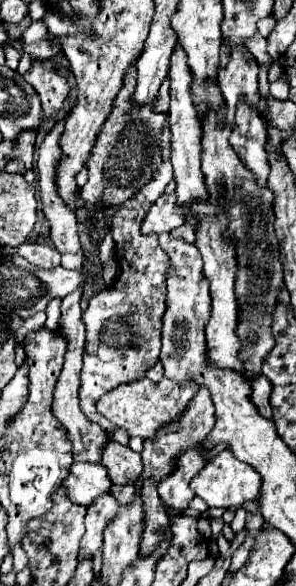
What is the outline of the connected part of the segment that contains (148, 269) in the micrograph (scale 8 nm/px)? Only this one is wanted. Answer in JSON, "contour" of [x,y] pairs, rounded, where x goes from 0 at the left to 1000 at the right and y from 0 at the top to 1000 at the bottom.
{"contour":[[[568,206],[554,210],[547,227],[534,230],[534,251],[547,258],[547,278],[520,288],[520,305],[507,305],[507,312],[493,312],[493,319],[480,319],[480,326],[466,326],[466,333],[446,333],[378,370],[378,394],[372,398],[385,408],[385,435],[392,435],[392,445],[405,449],[405,473],[392,476],[385,486],[358,490],[351,497],[338,497],[331,503],[318,503],[304,510],[297,527],[284,531],[284,541],[277,541],[277,548],[291,555],[291,613],[284,613],[284,626],[277,626],[270,698],[304,718],[345,725],[365,739],[378,739],[392,729],[358,712],[324,705],[324,684],[351,671],[378,667],[385,660],[486,643],[493,630],[507,630],[520,619],[534,619],[534,606],[541,606],[541,558],[547,558],[547,534],[561,531],[568,435],[534,418],[534,401],[527,398],[486,401],[486,398],[473,398],[473,387],[480,387],[486,367],[500,363],[514,346],[554,329],[554,319],[588,302],[581,285],[574,285],[574,217],[568,217]]]}

